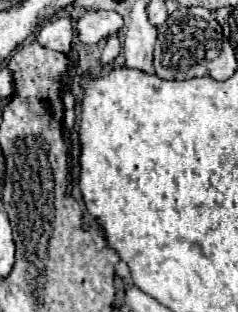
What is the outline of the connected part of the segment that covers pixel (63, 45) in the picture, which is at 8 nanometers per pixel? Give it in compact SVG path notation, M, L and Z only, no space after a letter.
M70 16L48 21L39 32L37 41L50 50L58 52L70 52L74 38L74 24Z

